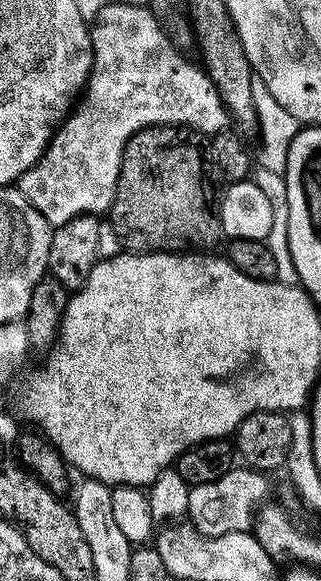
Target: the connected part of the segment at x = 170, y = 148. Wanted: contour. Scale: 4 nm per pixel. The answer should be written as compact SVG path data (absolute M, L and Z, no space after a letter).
M159 124L139 130L127 142L127 146L123 150L123 158L119 166L119 178L117 179L117 189L115 190L115 198L113 204L109 207L107 220L114 227L115 234L121 240L122 245L128 251L136 252L176 252L178 254L205 254L216 246L220 240L223 240L221 231L221 223L218 220L218 213L212 208L209 209L209 200L205 197L205 180L201 177L201 148L197 145L198 137L194 135L190 129L184 126L174 126L171 124Z

